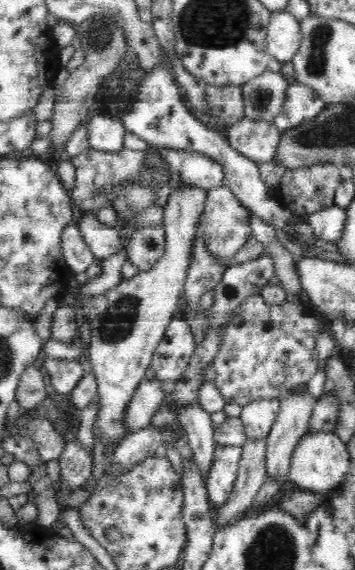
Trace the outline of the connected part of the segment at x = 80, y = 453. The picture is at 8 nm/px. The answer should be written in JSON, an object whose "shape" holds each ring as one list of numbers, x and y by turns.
{"shape":[[66,442,65,450,59,459,61,465,61,477,65,483,57,489,59,490,83,490,81,486,92,476,93,456,83,444]]}

